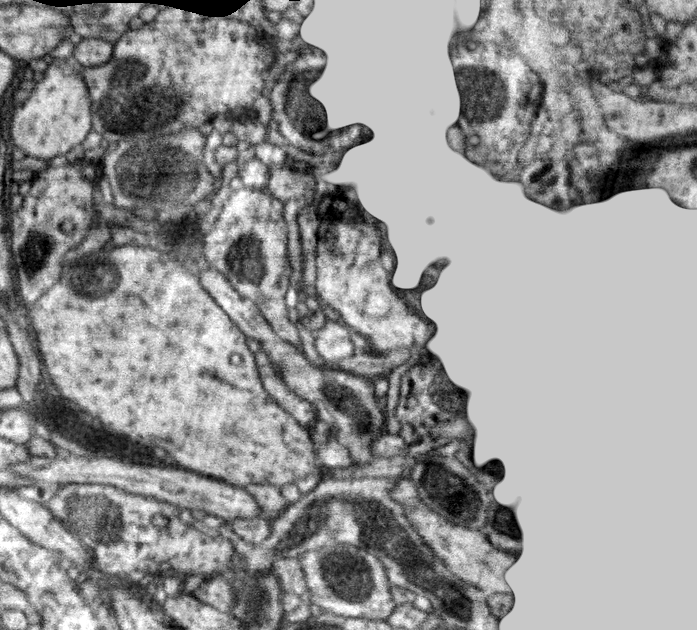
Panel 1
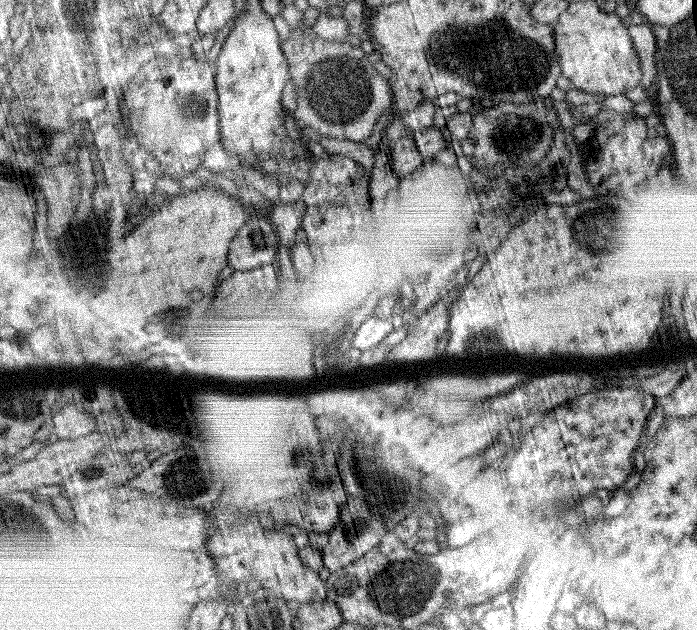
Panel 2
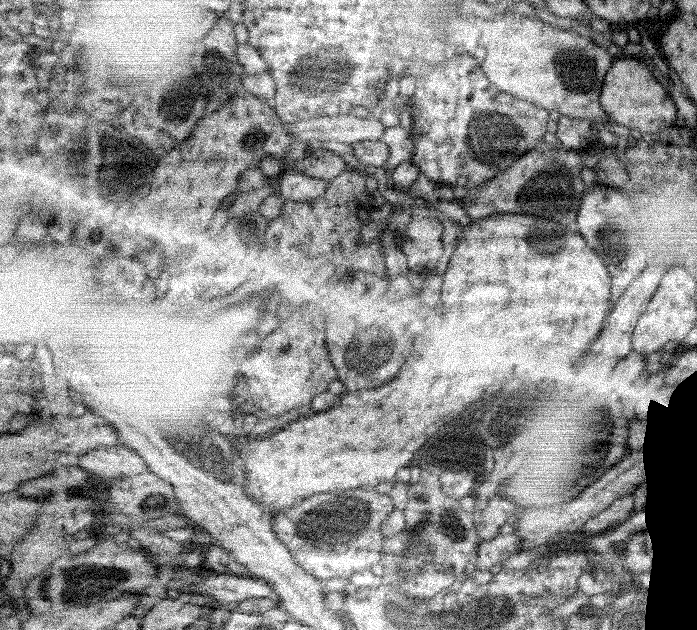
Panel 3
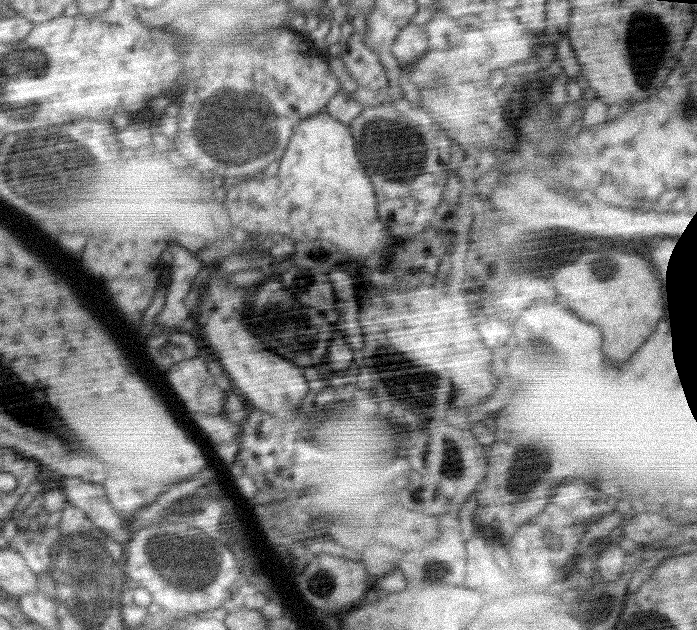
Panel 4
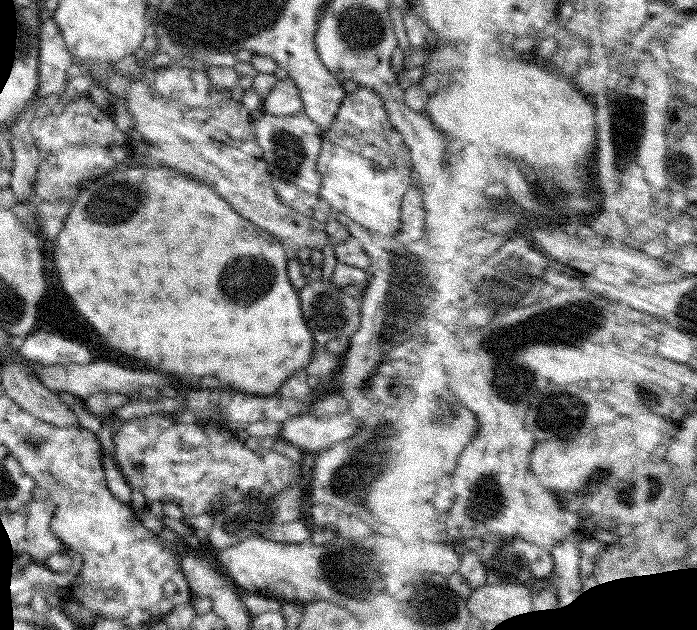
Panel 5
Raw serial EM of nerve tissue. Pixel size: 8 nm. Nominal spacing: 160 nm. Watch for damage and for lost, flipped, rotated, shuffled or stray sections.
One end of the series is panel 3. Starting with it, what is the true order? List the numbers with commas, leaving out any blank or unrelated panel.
3, 4, 1, 2, 5

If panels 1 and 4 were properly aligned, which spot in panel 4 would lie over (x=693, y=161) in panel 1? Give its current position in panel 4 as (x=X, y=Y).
(x=595, y=259)

